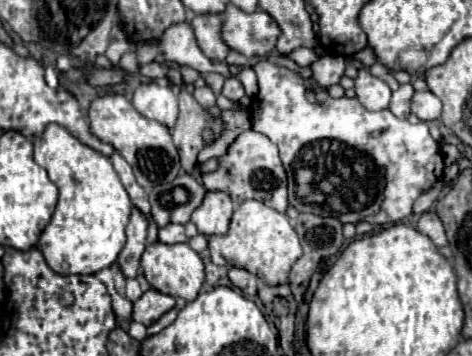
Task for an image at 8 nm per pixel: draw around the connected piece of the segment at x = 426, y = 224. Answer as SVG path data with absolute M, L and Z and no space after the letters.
M424 212L424 214L420 216L416 228L418 228L422 234L430 236L436 246L448 246L448 244L450 244L450 242L448 242L448 236L446 236L446 232L444 232L444 226L442 226L442 220L438 218L436 212Z

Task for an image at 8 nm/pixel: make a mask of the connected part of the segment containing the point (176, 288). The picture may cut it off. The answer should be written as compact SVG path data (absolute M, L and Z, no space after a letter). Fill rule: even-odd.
M154 242L150 246L146 246L144 254L142 254L142 270L146 280L150 282L152 288L156 288L162 294L168 296L180 296L184 300L194 300L206 280L206 270L204 270L204 262L202 258L188 246L188 244L162 244L162 242Z

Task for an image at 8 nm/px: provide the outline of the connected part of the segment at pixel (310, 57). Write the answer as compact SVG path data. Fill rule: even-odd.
M296 48L294 52L290 52L290 58L300 66L310 66L318 56L312 48Z

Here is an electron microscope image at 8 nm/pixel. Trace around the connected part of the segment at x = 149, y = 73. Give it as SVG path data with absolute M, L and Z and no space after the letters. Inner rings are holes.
M152 62L152 64L146 64L140 72L142 72L142 76L146 76L146 78L164 78L164 76L168 76L168 66L166 66L166 64Z

